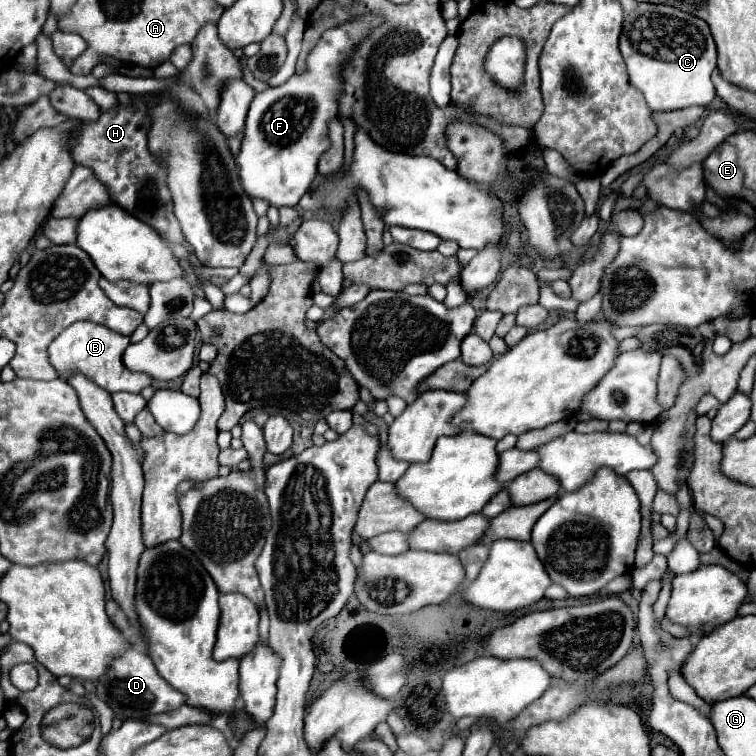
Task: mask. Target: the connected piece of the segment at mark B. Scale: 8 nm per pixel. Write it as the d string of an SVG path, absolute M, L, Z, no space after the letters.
M79 321L53 339L53 343L49 345L49 361L57 369L57 375L65 381L73 373L81 373L107 393L119 393L119 391L139 393L141 389L151 385L151 377L147 377L145 373L133 373L123 365L121 355L129 343L131 343L129 337L119 335L103 325L91 321Z

